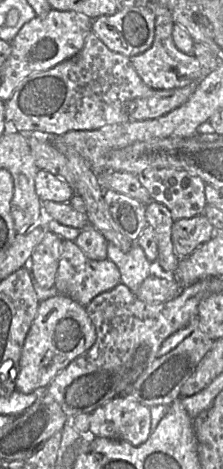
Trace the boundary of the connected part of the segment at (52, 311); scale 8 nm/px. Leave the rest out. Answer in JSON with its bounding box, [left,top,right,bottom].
[16,294,96,394]

